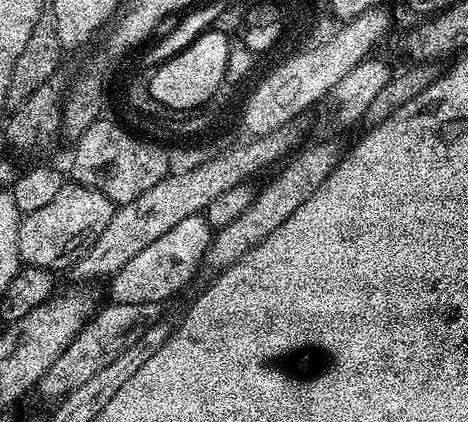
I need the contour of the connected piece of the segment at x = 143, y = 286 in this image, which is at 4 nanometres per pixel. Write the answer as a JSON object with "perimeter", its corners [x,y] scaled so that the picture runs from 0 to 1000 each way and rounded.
{"perimeter":[[[434,509],[393,517],[389,526],[380,526],[380,536],[372,536],[372,545],[355,545],[346,564],[312,583],[303,602],[286,602],[286,611],[278,611],[269,630],[254,635],[235,656],[237,709],[252,720],[293,720],[297,713],[342,720],[363,709],[382,687],[385,673],[404,668],[419,633],[425,637],[434,628],[455,557],[457,543]]]}

